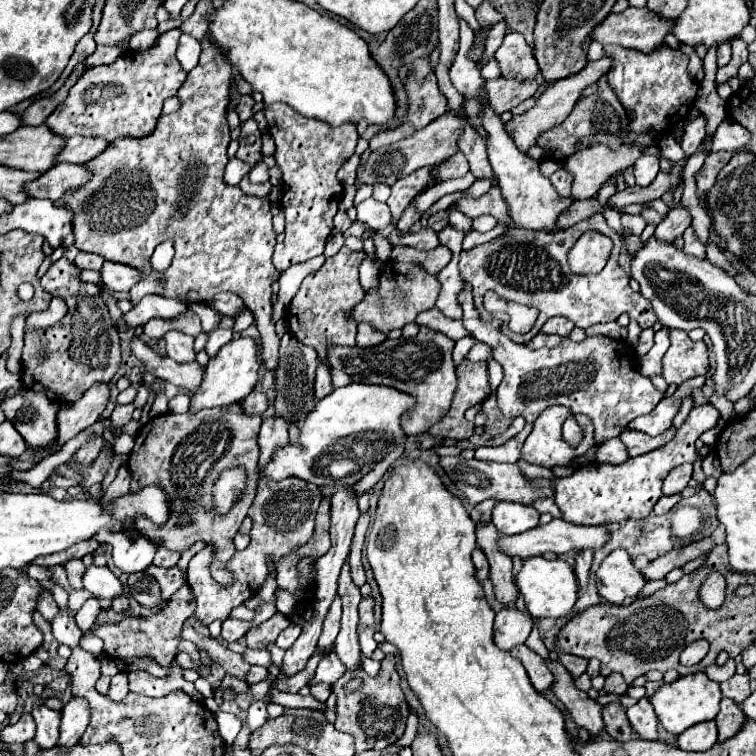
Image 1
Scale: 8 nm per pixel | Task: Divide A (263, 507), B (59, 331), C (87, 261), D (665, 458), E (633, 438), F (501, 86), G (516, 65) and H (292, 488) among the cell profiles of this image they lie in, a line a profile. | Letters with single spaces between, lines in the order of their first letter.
A H
B
C
D
E
F
G

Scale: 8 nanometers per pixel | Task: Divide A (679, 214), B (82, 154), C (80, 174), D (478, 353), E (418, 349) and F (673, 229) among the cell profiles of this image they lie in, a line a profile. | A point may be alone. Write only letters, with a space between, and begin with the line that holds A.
A F
B
C
D
E

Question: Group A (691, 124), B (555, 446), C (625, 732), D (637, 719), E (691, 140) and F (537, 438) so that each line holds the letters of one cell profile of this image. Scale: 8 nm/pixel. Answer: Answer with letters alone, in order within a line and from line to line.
A E
B F
C
D

